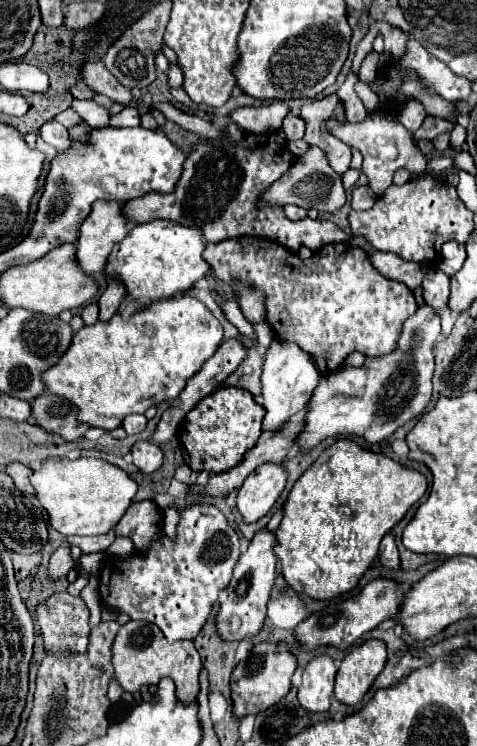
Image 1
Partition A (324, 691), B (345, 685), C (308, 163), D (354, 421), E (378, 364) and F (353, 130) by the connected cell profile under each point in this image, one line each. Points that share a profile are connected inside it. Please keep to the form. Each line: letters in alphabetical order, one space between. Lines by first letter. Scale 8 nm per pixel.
A
B
C
D E
F

